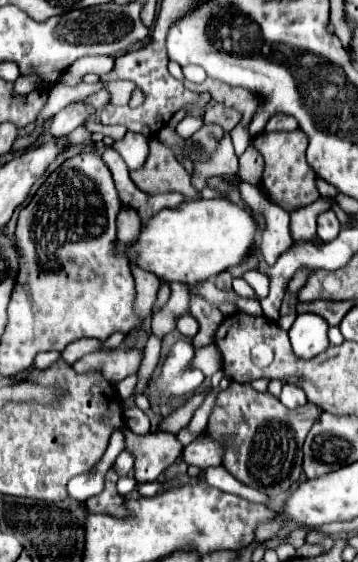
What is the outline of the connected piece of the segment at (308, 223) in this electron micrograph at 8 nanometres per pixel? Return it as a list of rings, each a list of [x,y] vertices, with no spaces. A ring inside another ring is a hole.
[[[322,197],[308,207],[300,207],[290,213],[290,233],[292,239],[314,239],[316,237],[316,219],[320,213],[332,209],[332,199]]]

